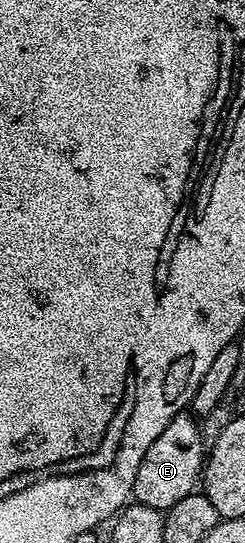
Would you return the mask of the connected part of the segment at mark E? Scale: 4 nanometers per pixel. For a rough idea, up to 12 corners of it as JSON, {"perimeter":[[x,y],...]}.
{"perimeter":[[185,411],[135,471],[136,504],[162,511],[198,488],[207,446]]}

